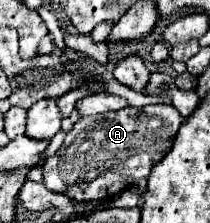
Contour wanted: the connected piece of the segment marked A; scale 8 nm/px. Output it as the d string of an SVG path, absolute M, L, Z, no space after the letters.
M154 105L124 107L114 113L102 113L102 117L82 117L66 133L66 139L64 139L62 147L56 151L56 155L44 161L44 165L42 165L44 183L50 191L60 191L78 201L98 201L98 199L114 197L122 189L136 185L142 177L148 177L150 167L156 165L170 151L174 133L178 131L178 125L182 121L184 119L176 111L176 107L172 107L172 111L168 111L168 113L154 113Z

